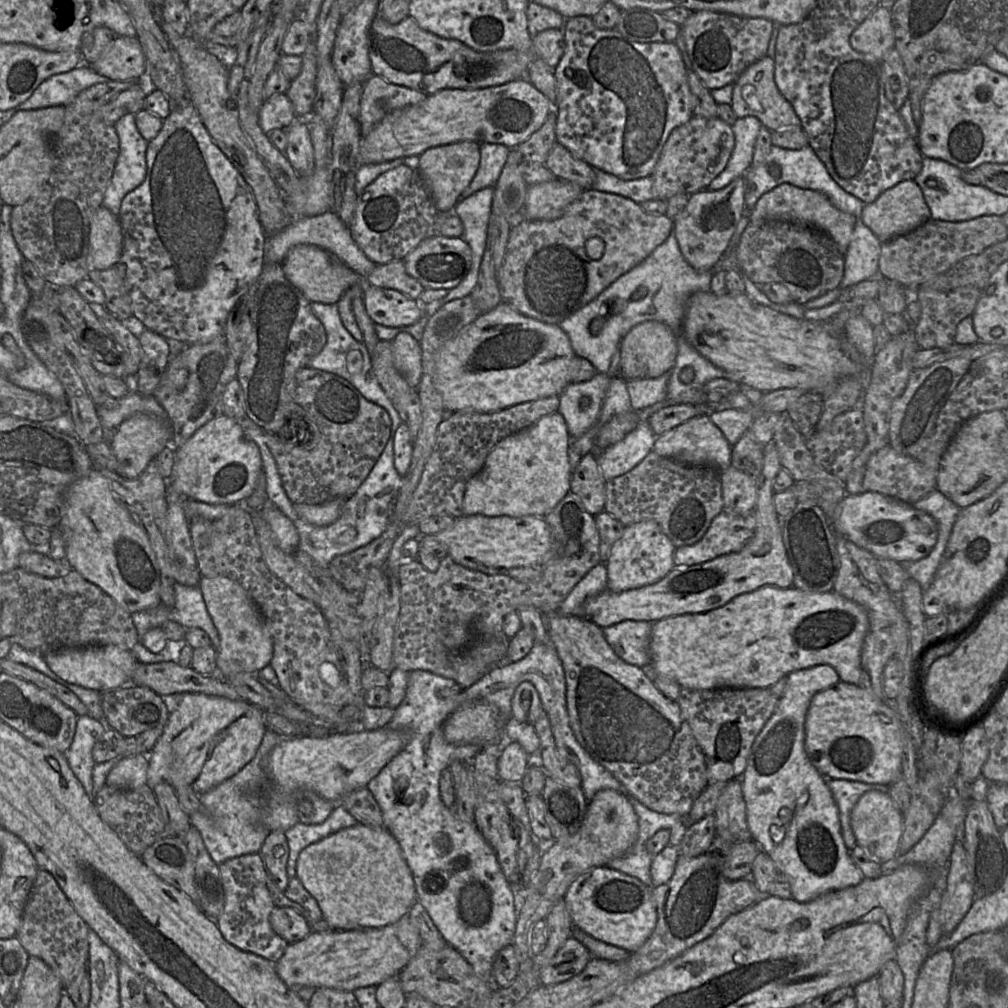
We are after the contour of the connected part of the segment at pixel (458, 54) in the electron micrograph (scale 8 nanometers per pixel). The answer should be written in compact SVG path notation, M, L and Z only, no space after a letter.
M377 15L369 32L369 58L372 74L389 83L416 90L427 96L444 89L476 90L523 80L526 77L527 66L533 57L529 53L520 53L515 50L476 52L458 40L444 39L421 29L411 17L405 18L398 24L390 24Z

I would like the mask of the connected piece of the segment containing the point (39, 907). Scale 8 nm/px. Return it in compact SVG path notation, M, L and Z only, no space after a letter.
M39 869L16 933L27 953L42 959L66 987L87 968L88 930L89 926L75 911L54 877L49 872Z

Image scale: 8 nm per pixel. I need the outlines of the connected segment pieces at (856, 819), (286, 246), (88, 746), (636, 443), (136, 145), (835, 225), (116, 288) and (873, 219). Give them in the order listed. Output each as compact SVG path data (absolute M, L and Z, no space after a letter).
M870 790L864 793L851 812L851 828L857 845L880 864L894 859L903 831L903 814L888 793Z
M329 211L319 216L293 220L280 232L268 236L265 244L265 263L282 264L288 252L300 244L313 245L326 250L339 261L345 263L361 278L366 278L378 265L365 256L353 240L350 228L344 224L334 211Z
M89 715L78 716L72 743L63 752L71 771L91 800L94 797L92 772L96 764L92 757L92 749L105 731L105 727L98 720Z
M664 400L637 411L640 421L634 430L604 450L597 450L597 463L605 480L627 473L653 450L658 436L652 431L648 418L655 411L670 405Z
M133 113L123 115L114 127L119 138L119 154L104 193L103 205L118 217L123 198L145 179L148 141L139 133Z
M783 183L763 194L752 210L747 212L749 224L760 225L767 221L782 220L828 234L845 255L855 226L856 218L834 206L829 198L815 190L802 189Z
M116 264L104 270L89 270L87 278L104 292L106 310L118 319L132 316L131 301L127 292L124 269Z
M914 179L899 182L885 190L875 201L865 204L862 210L863 223L881 243L911 232L931 218L930 209L923 192Z

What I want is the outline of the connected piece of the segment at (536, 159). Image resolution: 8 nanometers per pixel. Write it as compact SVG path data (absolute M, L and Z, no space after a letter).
M553 108L541 128L515 148L520 152L524 161L545 164L549 153L556 143L555 127L556 113Z

